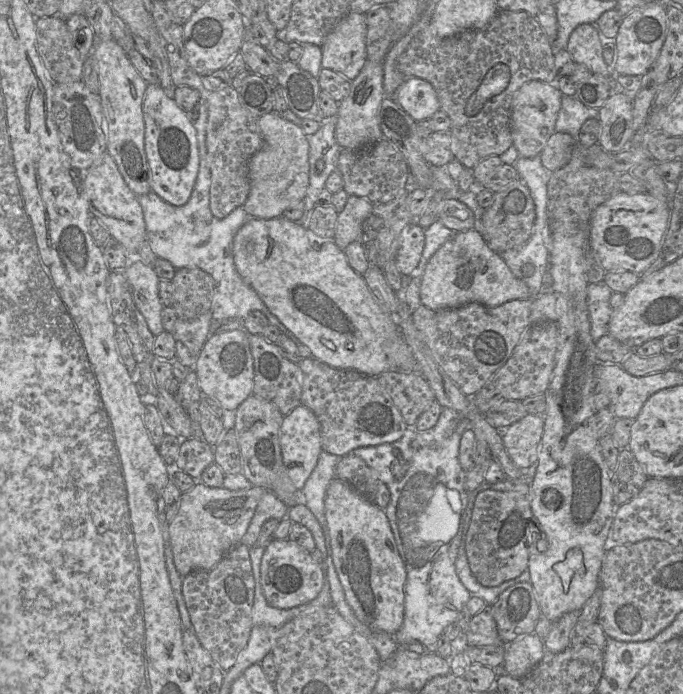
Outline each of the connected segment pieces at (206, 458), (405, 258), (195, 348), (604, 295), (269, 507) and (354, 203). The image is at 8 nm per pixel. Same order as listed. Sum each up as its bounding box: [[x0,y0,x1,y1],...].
[[174,437,214,480],[396,222,425,275],[171,310,211,356],[587,280,612,342],[241,490,289,547],[333,195,373,250]]

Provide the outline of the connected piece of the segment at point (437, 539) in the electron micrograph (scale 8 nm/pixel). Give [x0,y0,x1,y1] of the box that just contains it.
[300,408,491,662]

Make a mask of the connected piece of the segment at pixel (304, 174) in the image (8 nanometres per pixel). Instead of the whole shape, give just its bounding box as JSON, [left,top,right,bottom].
[243,112,309,219]

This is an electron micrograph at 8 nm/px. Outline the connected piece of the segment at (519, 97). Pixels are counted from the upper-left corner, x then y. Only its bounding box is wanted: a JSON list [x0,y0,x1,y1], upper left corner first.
[512,80,562,158]

